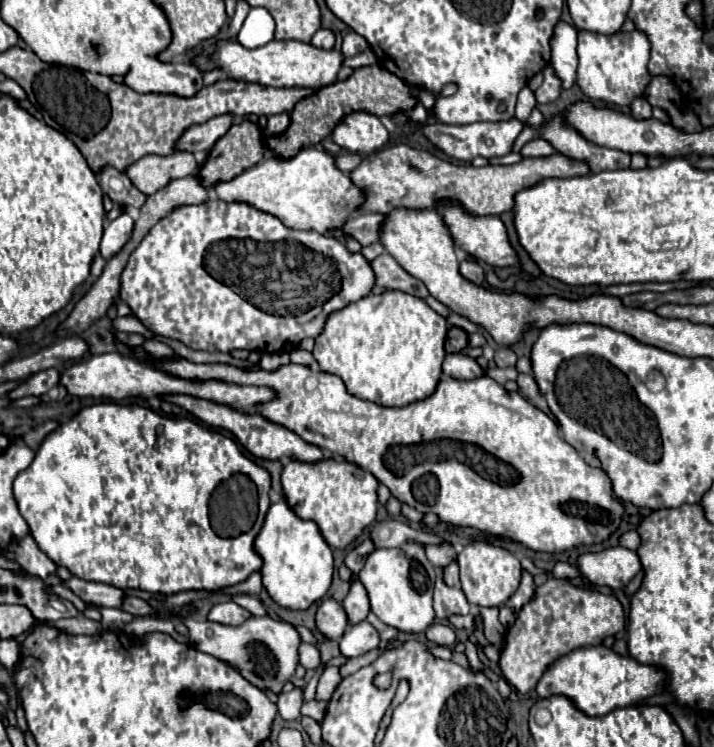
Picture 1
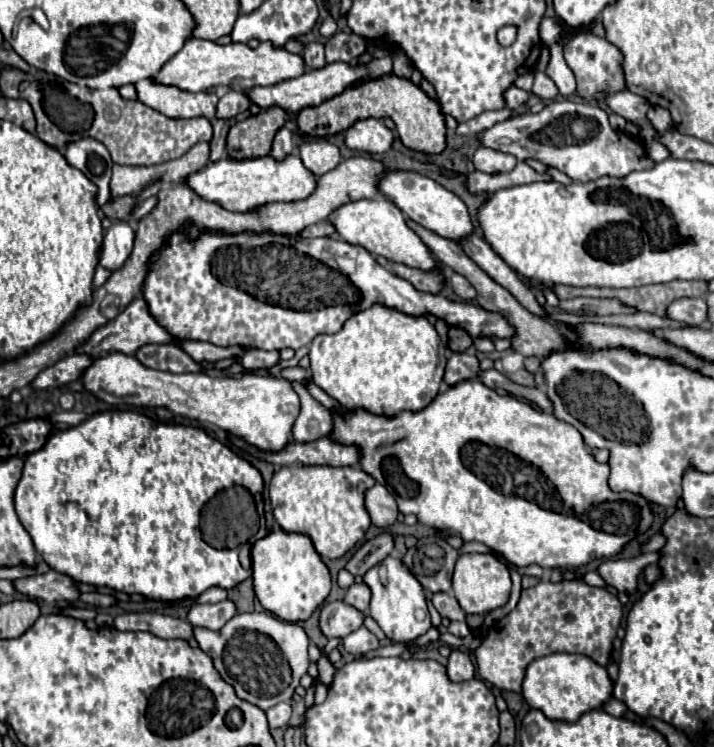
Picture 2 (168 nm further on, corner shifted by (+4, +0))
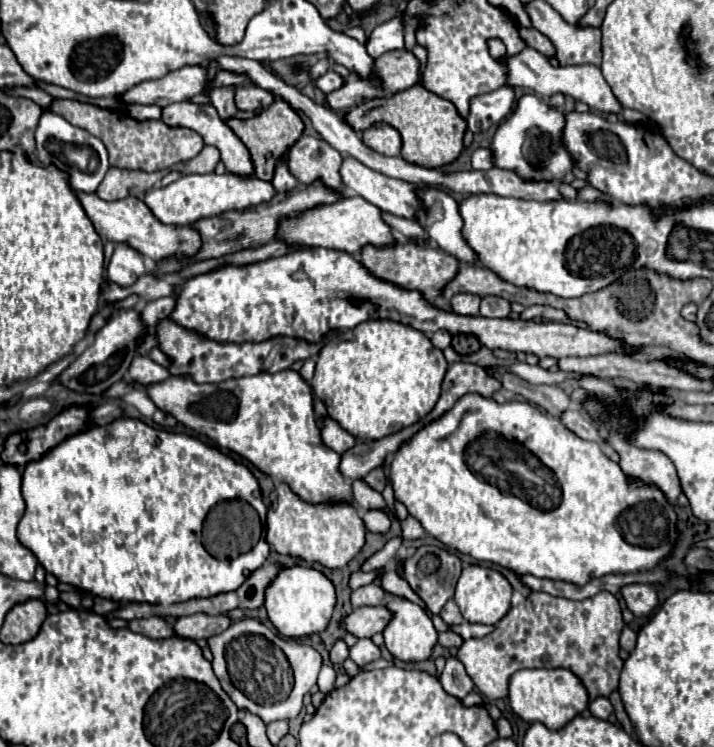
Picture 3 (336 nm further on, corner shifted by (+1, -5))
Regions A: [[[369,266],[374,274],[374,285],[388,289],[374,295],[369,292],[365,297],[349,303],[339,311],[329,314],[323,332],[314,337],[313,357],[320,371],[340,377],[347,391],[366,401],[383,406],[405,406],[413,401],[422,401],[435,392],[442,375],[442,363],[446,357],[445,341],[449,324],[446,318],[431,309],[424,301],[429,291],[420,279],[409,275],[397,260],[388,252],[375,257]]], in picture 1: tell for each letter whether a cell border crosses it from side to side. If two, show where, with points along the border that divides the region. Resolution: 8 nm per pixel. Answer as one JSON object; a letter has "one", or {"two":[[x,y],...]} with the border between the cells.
{"A":{"two":[[388,290],[390,288],[403,290],[419,296],[423,300]]}}

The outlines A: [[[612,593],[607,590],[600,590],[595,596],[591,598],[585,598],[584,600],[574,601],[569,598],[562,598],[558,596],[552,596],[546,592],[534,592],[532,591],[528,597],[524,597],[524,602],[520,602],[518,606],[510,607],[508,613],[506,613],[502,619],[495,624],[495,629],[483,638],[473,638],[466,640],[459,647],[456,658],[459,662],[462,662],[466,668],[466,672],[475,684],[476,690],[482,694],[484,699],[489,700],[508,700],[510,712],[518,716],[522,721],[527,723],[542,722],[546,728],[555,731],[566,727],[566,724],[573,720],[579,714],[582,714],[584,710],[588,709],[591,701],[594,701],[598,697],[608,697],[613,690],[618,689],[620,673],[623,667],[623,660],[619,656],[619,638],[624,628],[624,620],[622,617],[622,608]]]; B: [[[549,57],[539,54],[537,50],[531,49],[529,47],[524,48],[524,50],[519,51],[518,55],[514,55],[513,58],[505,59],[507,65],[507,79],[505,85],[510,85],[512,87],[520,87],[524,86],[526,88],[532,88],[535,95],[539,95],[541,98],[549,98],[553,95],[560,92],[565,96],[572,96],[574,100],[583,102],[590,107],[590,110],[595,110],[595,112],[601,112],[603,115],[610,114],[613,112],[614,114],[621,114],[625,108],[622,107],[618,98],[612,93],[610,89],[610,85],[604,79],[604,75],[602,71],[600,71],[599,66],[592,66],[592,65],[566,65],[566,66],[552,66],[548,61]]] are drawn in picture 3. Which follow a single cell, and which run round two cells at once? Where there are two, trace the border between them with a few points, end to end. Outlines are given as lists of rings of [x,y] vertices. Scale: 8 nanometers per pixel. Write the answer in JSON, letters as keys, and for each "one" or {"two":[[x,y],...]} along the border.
{"A":{"two":[[508,699],[509,678],[518,669],[560,666],[569,669],[581,681],[591,700]]},"B":"one"}

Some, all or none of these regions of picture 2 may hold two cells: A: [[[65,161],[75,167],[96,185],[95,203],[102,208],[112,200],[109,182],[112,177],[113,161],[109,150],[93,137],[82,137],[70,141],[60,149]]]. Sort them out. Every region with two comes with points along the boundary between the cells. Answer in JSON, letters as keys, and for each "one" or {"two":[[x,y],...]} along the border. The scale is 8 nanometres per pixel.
{"A":"one"}

